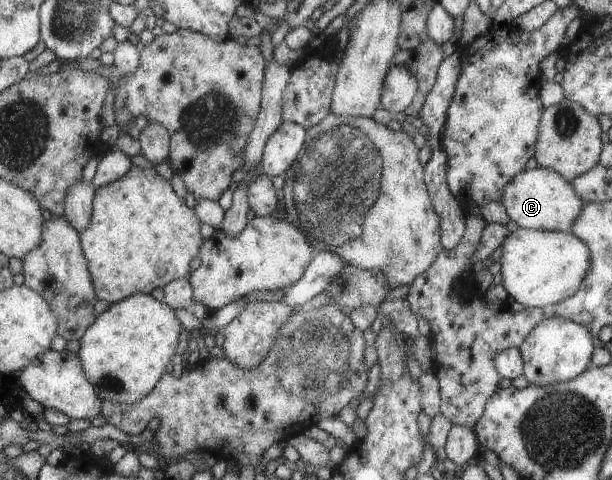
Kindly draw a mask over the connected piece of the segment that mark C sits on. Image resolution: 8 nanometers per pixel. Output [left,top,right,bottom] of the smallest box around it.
[501,165,584,233]

